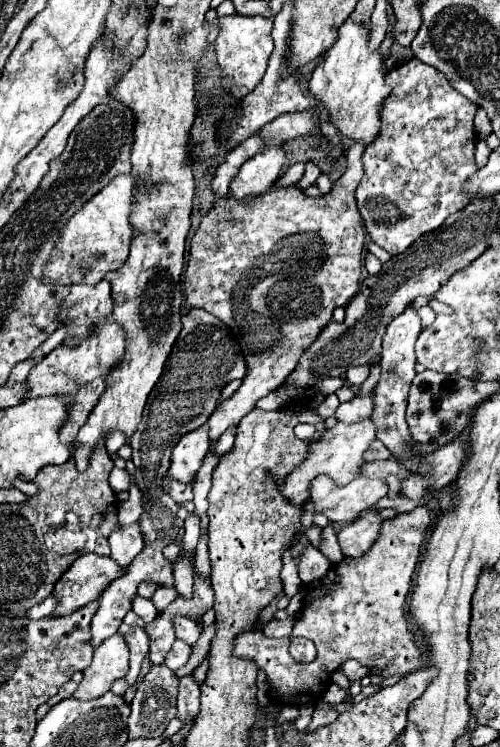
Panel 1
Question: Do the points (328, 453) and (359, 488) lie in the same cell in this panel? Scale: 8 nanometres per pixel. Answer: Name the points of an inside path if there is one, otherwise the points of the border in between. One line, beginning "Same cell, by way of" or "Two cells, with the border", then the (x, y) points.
Two cells, with the border (310, 497), (311, 482), (318, 475), (326, 474), (330, 476), (339, 486), (346, 486), (349, 482), (362, 475)

